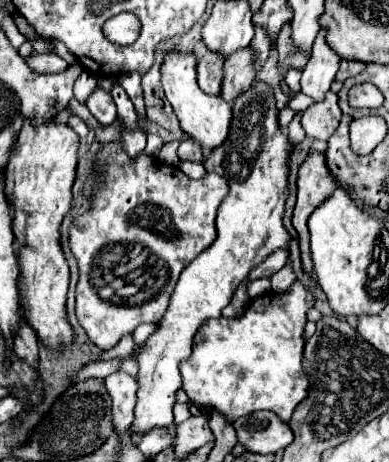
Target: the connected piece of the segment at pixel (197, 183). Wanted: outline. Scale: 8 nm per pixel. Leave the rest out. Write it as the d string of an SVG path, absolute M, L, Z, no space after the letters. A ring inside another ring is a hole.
M107 144L107 146L103 146L103 150L97 154L97 160L101 162L103 182L99 184L99 190L95 192L95 198L93 198L93 206L91 206L91 210L85 212L83 216L79 216L79 218L71 224L71 228L69 228L69 244L71 244L71 252L73 252L73 256L75 256L77 262L79 262L79 282L77 282L77 320L79 320L79 324L83 326L83 330L87 332L87 336L91 338L91 342L93 342L97 348L111 348L111 346L115 346L115 344L121 340L121 336L133 332L139 324L143 324L143 322L159 322L159 320L165 316L167 300L171 298L171 292L173 292L173 288L175 288L175 284L177 284L177 280L179 280L181 270L183 270L183 268L185 268L185 266L187 266L187 264L199 254L199 252L203 252L205 248L209 248L209 244L215 240L215 236L217 236L217 230L215 230L217 208L219 208L219 204L223 202L223 198L227 196L229 188L227 188L227 182L225 182L221 176L217 176L217 174L207 174L207 176L201 178L201 180L191 180L191 178L185 176L177 166L163 164L163 162L159 162L159 160L155 160L155 158L145 156L145 154L141 154L137 160L131 160L131 158L129 158L129 156L117 146L117 144ZM145 274L149 276L147 282L145 282L145 286L143 286L143 288L137 288L135 294L127 296L127 292L133 290L131 286L133 286L135 278L145 276Z

